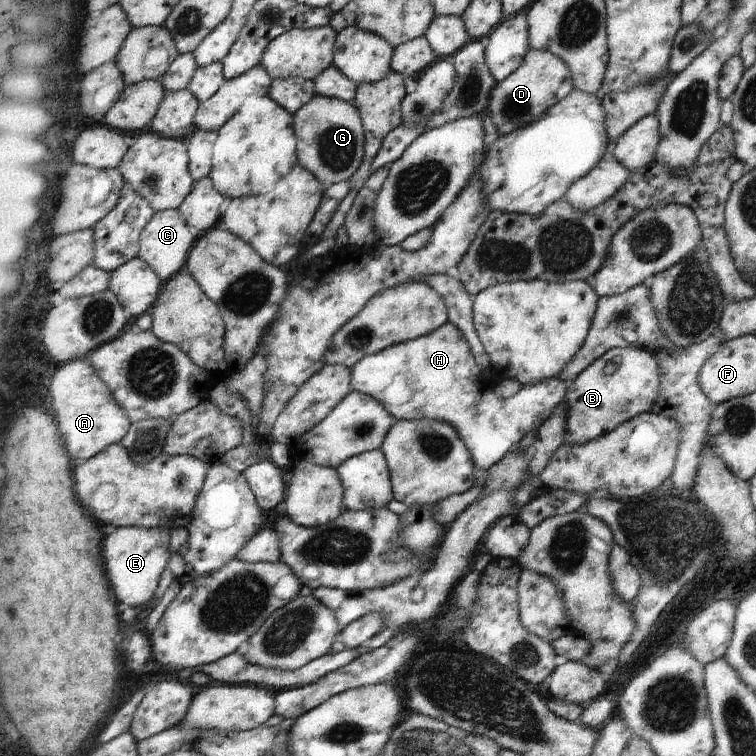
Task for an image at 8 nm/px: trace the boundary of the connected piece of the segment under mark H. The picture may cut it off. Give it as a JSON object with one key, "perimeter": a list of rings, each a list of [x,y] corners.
{"perimeter":[[[450,321],[446,322],[440,328],[434,330],[434,332],[416,337],[415,339],[409,340],[408,342],[398,343],[384,350],[378,351],[377,353],[365,356],[361,358],[352,368],[351,368],[351,381],[350,381],[350,391],[360,391],[361,393],[366,393],[372,398],[375,398],[394,418],[398,421],[409,421],[414,419],[438,419],[439,421],[444,421],[450,426],[454,427],[454,430],[458,431],[458,436],[462,439],[462,442],[466,445],[466,448],[471,452],[473,456],[473,464],[478,466],[483,470],[488,470],[491,466],[494,466],[497,462],[500,462],[503,457],[516,446],[522,437],[526,435],[527,432],[533,431],[536,428],[540,428],[540,425],[549,417],[549,414],[563,402],[563,396],[566,394],[567,383],[562,382],[560,378],[554,377],[546,379],[542,382],[536,383],[535,385],[522,387],[514,396],[509,399],[504,400],[503,398],[498,398],[498,395],[492,390],[484,390],[482,392],[482,377],[484,376],[483,370],[476,364],[474,355],[471,353],[468,341],[466,337],[457,329],[455,324]]]}

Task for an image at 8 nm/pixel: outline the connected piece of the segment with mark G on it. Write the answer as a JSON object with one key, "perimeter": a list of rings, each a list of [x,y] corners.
{"perimeter":[[[315,94],[293,117],[294,120],[304,120],[304,124],[314,120],[318,128],[310,144],[304,142],[302,136],[297,136],[296,154],[299,165],[309,170],[324,188],[348,181],[359,169],[365,155],[365,132],[358,109],[353,103]]]}

